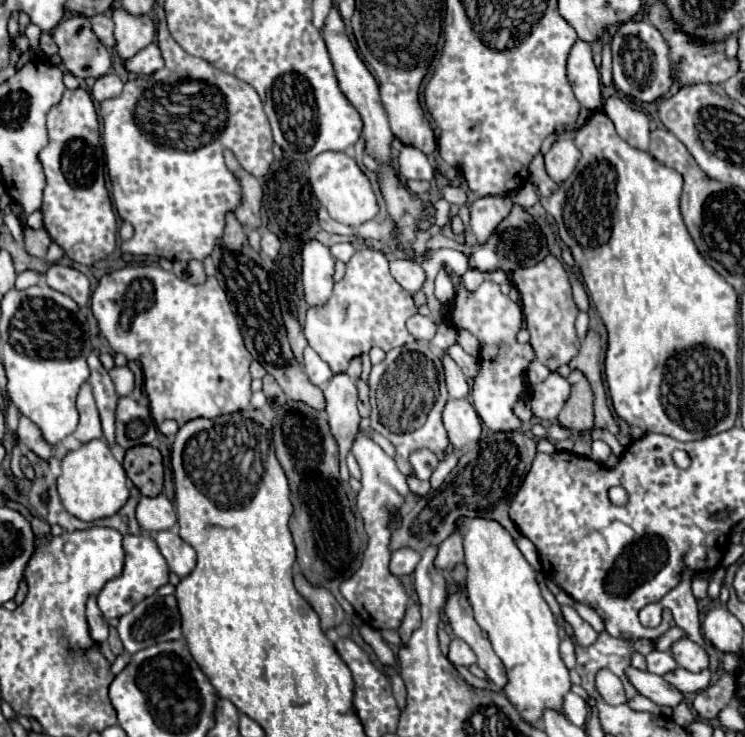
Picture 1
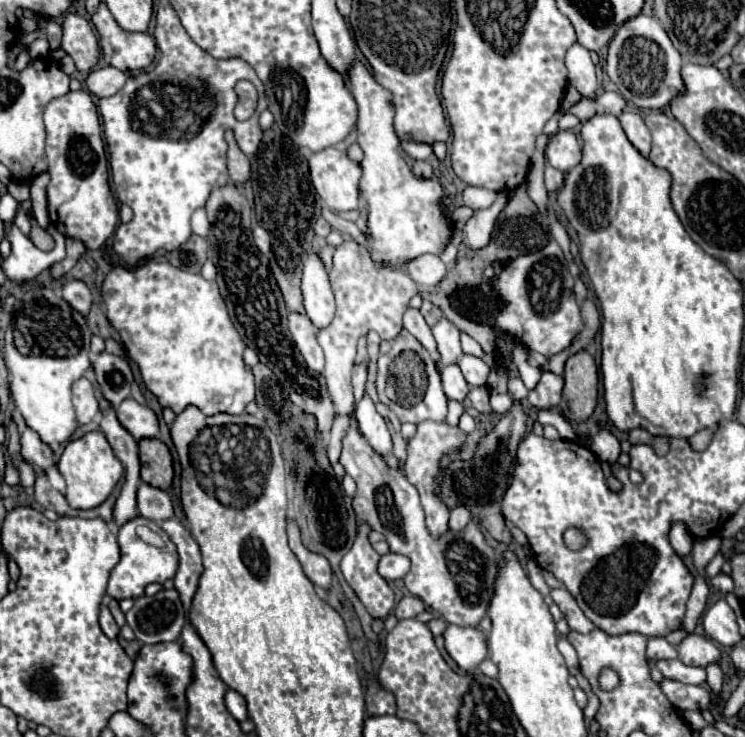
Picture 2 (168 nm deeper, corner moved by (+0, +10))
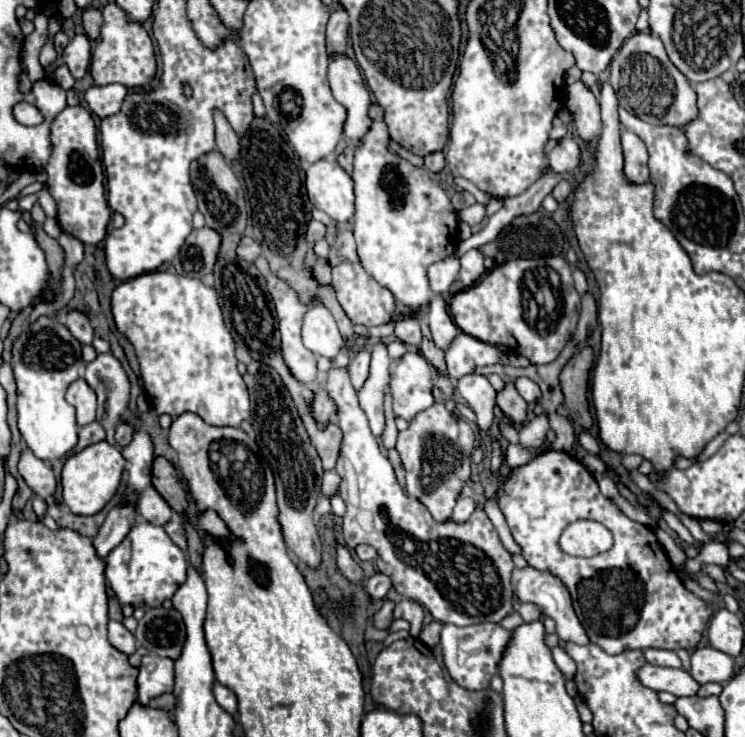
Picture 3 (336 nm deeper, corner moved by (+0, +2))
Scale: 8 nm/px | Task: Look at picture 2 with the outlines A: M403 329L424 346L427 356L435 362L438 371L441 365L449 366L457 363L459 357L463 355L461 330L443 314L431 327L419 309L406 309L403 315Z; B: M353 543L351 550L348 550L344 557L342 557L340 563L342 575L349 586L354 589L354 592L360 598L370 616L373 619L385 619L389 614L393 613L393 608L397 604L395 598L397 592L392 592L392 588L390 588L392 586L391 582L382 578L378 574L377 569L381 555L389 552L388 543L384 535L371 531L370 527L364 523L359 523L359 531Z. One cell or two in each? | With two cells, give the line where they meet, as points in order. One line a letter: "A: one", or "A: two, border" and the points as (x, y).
A: two, border (431, 327), (431, 333), (436, 342), (441, 364)
B: two, border (371, 531), (367, 535), (367, 539), (380, 555)

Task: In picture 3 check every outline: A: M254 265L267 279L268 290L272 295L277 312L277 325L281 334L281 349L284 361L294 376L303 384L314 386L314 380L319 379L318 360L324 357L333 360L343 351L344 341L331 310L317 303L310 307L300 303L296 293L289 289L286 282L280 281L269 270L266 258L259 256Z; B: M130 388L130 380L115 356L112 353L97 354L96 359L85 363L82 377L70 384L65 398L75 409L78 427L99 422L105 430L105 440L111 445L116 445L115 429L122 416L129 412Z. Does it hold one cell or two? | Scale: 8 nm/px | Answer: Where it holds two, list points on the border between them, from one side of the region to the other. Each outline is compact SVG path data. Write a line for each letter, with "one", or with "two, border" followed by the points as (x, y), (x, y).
A: two, border (309, 307), (304, 312), (302, 318), (301, 341), (319, 356)
B: two, border (82, 375), (83, 380), (96, 396), (95, 421)

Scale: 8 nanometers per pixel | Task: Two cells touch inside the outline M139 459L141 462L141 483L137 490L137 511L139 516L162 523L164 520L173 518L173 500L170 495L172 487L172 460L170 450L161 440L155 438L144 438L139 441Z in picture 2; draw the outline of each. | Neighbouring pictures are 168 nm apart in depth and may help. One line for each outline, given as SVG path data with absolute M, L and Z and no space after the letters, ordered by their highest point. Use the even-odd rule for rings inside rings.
M144 438L139 441L141 481L153 488L170 492L172 487L172 460L170 450L161 440Z
M139 483L137 490L137 511L139 516L162 523L173 518L173 500L170 492L153 488L150 484Z

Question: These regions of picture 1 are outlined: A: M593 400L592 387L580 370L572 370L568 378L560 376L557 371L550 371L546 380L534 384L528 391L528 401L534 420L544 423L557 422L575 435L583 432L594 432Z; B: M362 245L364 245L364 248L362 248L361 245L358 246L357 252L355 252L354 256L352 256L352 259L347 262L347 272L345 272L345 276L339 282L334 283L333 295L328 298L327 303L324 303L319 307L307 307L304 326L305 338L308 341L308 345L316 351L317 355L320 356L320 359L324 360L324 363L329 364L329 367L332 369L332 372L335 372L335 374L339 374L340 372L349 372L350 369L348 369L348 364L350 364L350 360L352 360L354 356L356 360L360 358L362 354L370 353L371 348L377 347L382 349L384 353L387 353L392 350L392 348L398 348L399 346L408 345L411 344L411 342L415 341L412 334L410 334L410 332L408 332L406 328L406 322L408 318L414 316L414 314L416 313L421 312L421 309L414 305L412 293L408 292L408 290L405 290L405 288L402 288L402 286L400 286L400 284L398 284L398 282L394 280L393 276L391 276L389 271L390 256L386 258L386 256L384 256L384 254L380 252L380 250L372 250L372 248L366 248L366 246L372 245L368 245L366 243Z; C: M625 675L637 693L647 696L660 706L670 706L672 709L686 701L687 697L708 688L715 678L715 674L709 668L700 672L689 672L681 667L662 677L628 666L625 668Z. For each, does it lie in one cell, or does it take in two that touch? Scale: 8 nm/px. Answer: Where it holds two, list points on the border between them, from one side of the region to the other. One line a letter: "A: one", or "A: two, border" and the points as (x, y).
A: two, border (567, 378), (570, 384), (570, 392), (556, 416), (556, 421)
B: one
C: two, border (663, 676), (669, 683), (687, 696)

